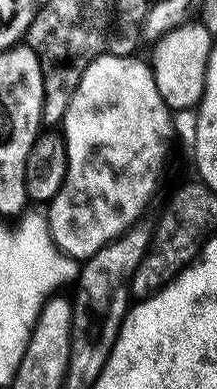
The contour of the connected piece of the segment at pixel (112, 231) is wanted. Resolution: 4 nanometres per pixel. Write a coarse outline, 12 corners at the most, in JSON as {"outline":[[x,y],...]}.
{"outline":[[102,54],[45,210],[86,260],[138,223],[175,134],[151,67]]}

